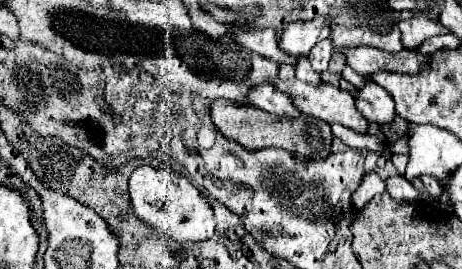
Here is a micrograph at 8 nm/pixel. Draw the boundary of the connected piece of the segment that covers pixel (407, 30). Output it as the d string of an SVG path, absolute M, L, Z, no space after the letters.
M413 16L409 20L401 20L399 28L401 28L401 34L403 34L403 38L401 38L403 46L407 50L417 50L427 38L445 32L441 22L433 22L425 16Z

